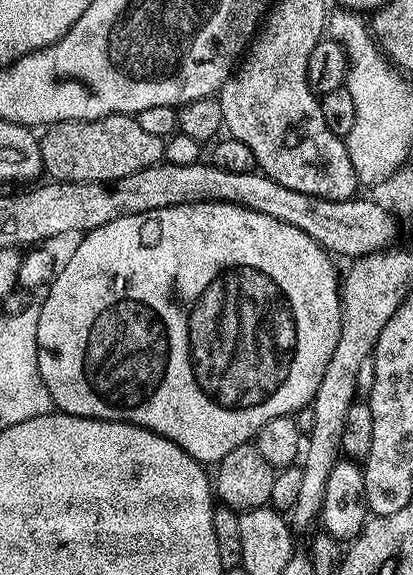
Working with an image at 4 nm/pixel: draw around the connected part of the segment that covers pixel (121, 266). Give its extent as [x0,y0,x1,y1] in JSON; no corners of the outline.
[38,204,340,466]

